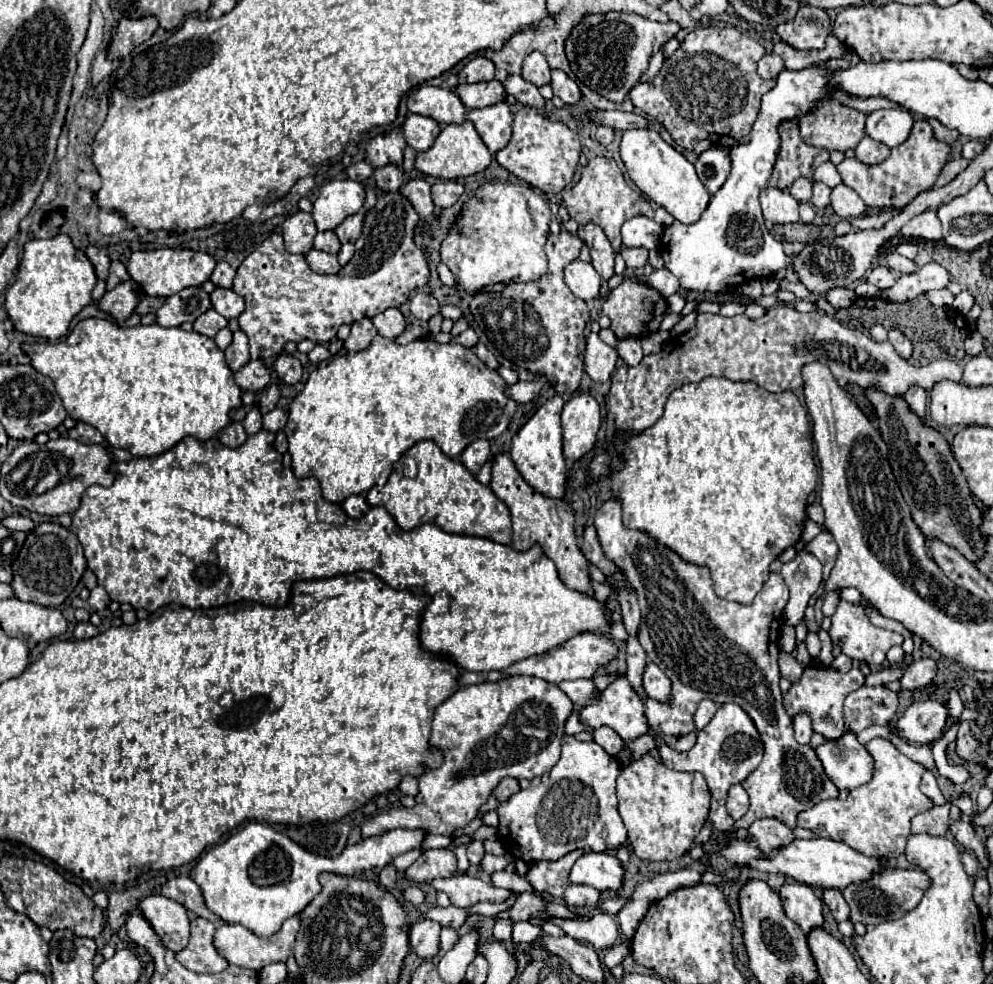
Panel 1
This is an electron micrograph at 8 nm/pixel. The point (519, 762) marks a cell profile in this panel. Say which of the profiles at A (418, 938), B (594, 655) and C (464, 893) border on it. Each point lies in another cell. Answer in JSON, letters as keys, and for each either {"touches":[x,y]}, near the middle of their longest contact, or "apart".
{"A":"apart","B":{"touches":[534,675]},"C":"apart"}

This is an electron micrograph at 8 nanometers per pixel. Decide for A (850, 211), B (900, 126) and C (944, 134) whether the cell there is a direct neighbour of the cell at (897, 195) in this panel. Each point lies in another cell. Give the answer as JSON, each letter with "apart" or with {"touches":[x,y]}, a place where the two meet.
{"A":{"touches":[856,192]},"B":{"touches":[909,135]},"C":{"touches":[935,134]}}

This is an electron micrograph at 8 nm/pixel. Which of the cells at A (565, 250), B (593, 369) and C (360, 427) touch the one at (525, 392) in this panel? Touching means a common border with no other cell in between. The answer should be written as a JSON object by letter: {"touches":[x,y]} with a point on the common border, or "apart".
{"A":{"touches":[544,376]},"B":"apart","C":{"touches":[510,397]}}

